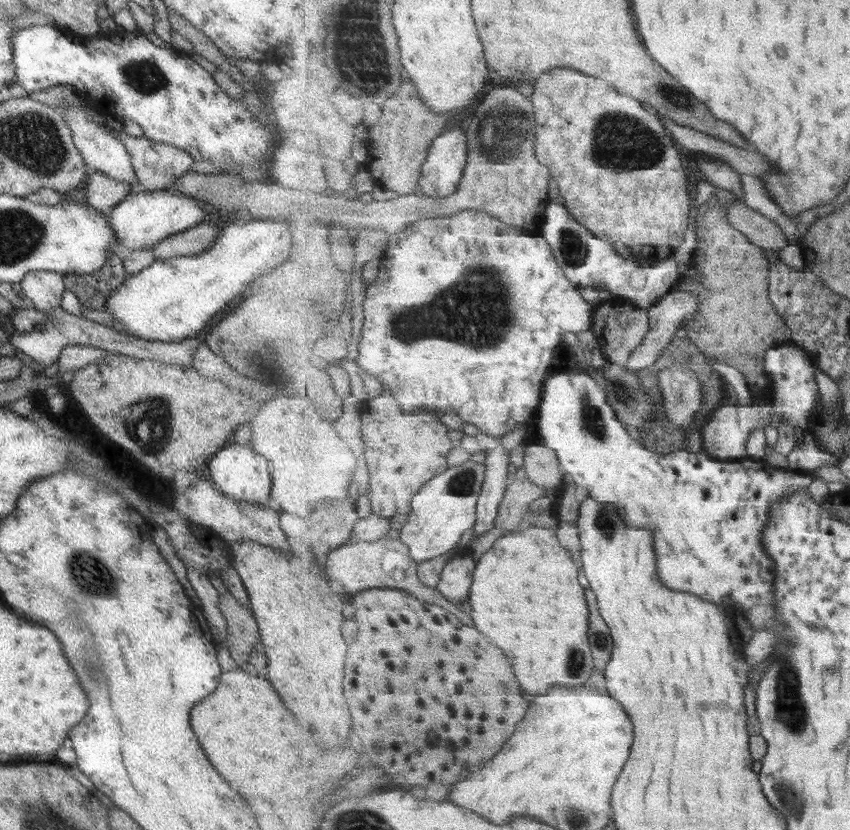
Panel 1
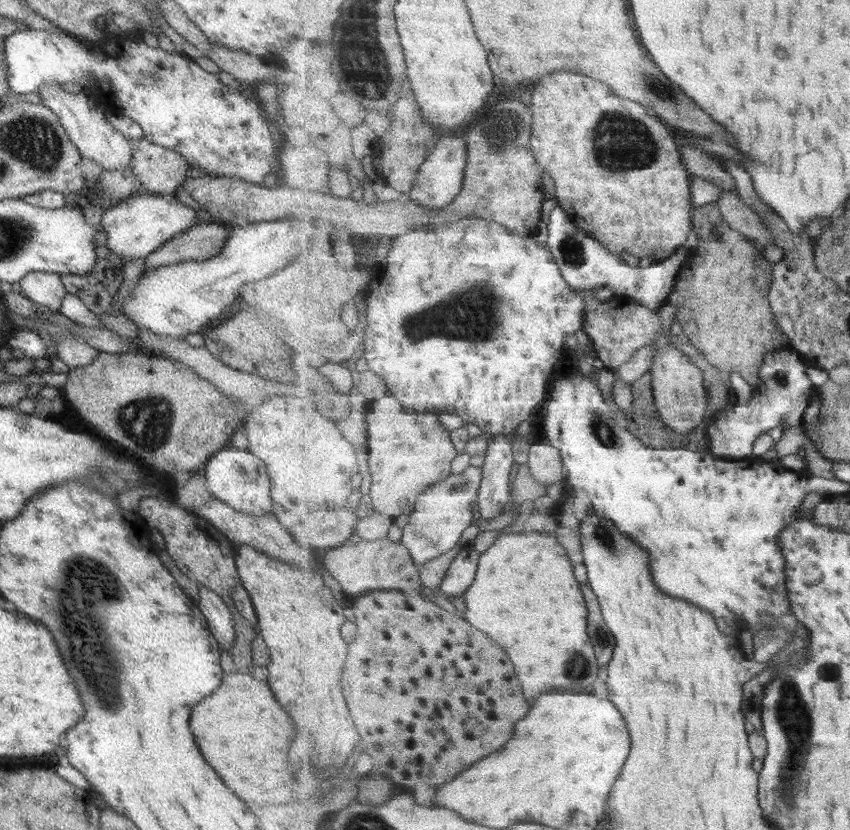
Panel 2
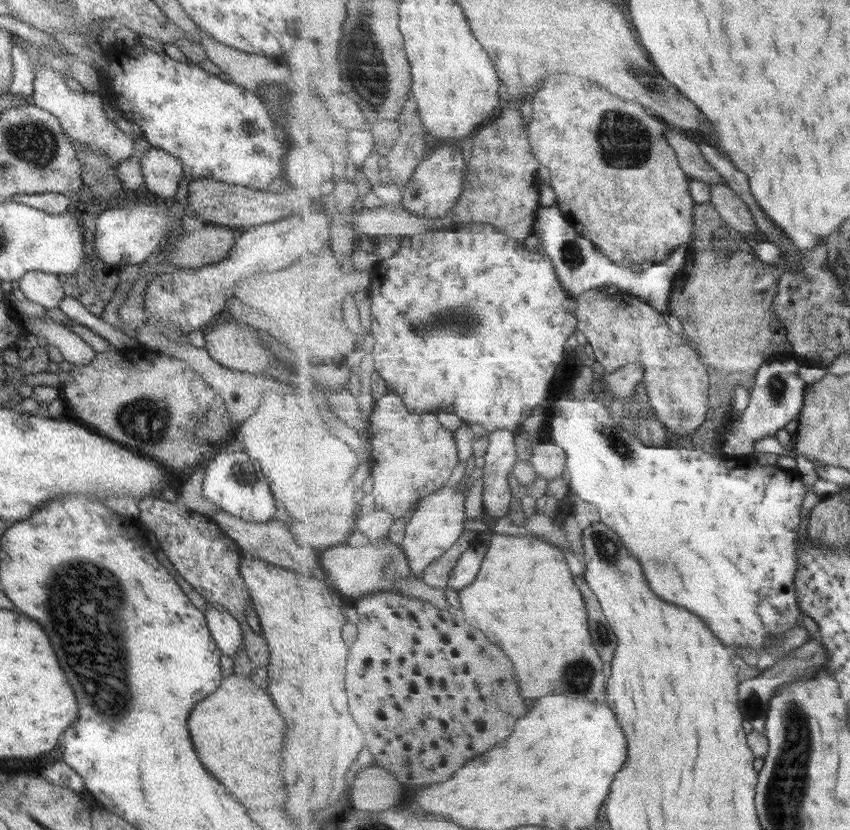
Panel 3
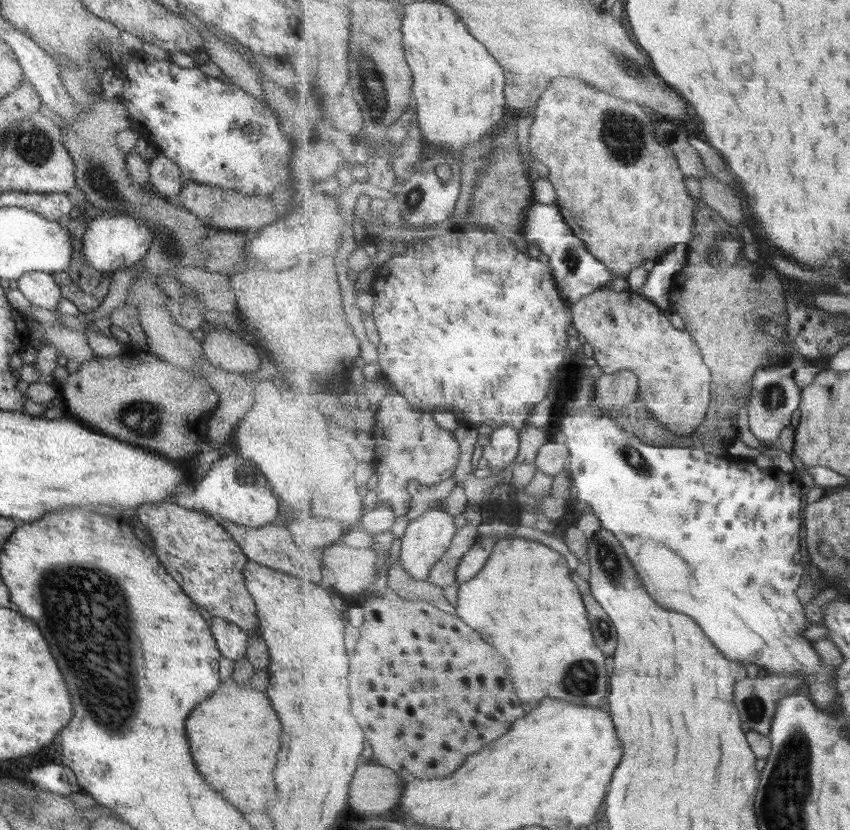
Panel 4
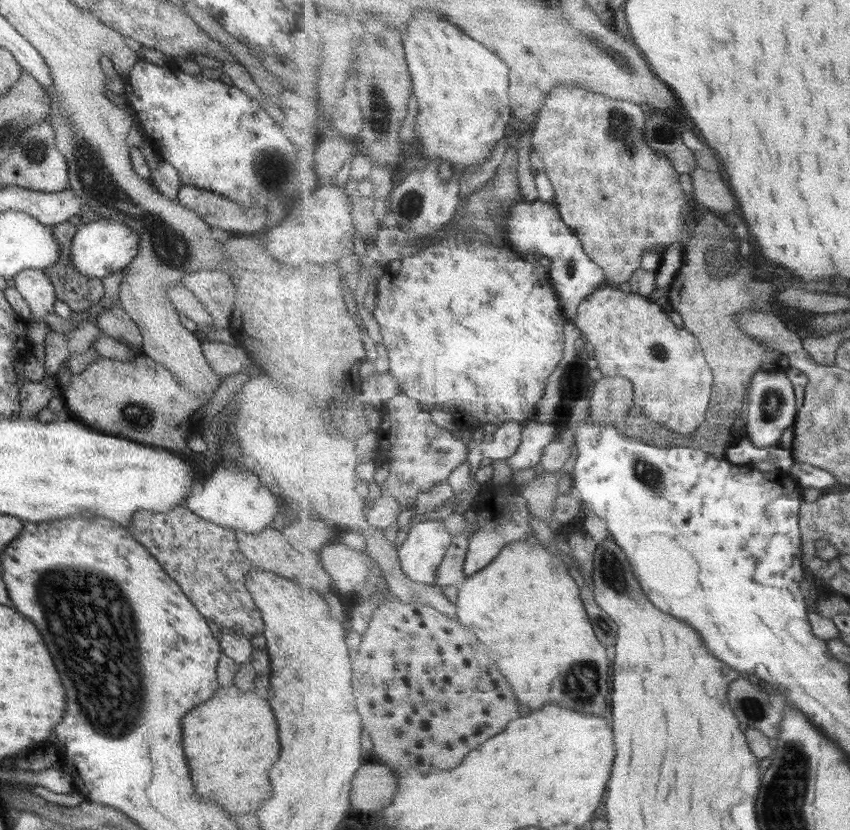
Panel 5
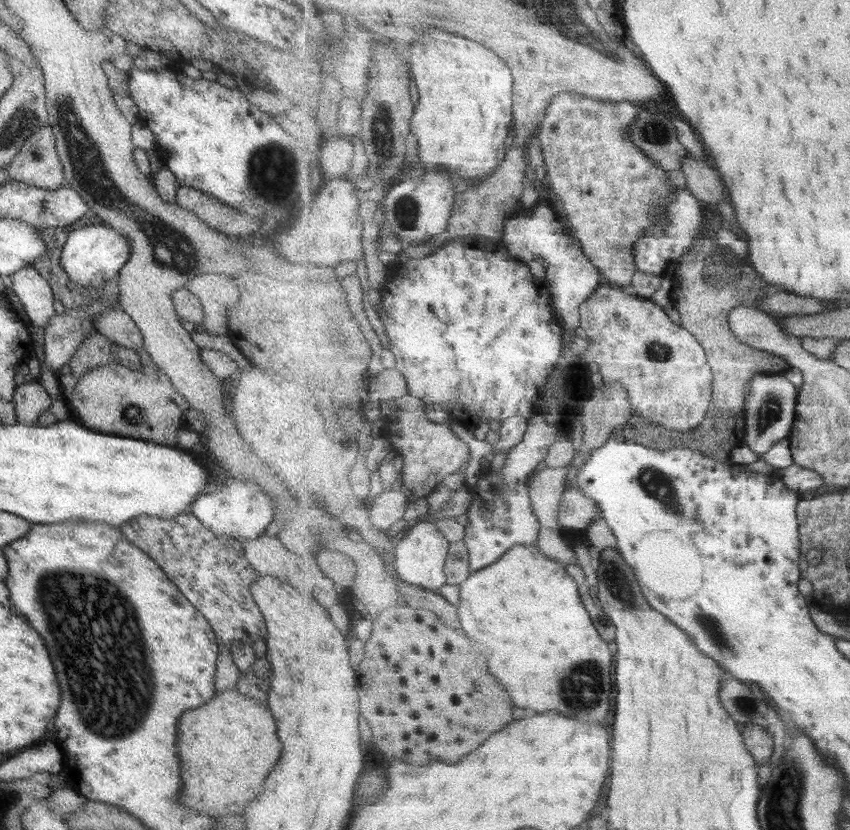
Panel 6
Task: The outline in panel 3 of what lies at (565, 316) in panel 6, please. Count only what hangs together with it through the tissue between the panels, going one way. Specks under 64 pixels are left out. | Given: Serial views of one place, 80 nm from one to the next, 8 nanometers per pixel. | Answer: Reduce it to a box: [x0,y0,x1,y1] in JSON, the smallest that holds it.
[533,204,690,314]

